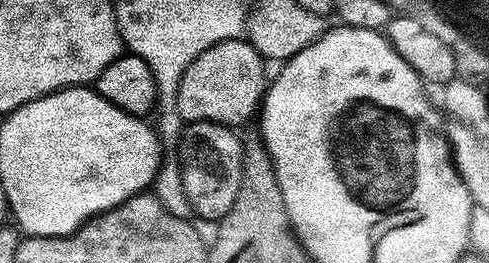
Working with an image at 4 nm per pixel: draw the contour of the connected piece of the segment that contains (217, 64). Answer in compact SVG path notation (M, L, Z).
M247 39L218 42L207 48L186 70L176 90L174 108L180 111L184 122L205 120L215 124L237 126L244 124L257 113L266 91L264 80L266 61L254 50Z

